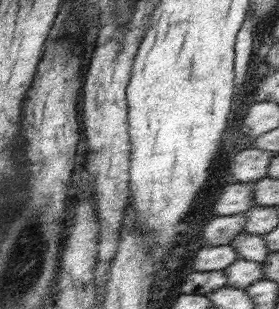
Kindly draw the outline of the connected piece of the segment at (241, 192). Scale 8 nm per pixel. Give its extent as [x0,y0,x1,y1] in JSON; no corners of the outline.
[213,183,253,216]

